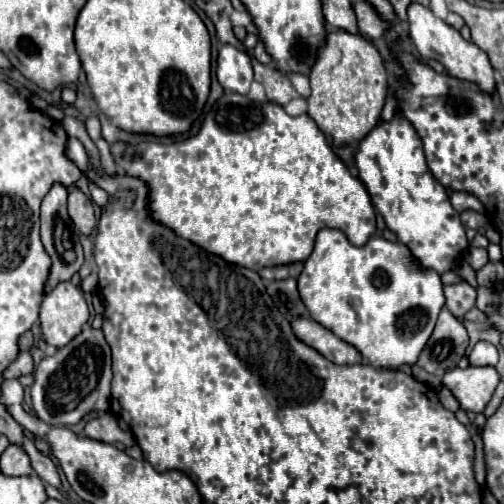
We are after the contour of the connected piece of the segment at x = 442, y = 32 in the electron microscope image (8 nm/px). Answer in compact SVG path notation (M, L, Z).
M412 2L408 6L408 24L410 24L410 38L414 40L420 56L424 58L436 58L440 60L446 70L456 76L456 78L462 78L462 80L470 80L470 82L476 82L484 92L494 92L494 86L496 86L496 80L494 80L494 70L490 66L490 60L488 56L472 42L466 42L460 32L456 28L452 28L450 24L446 24L444 20L436 18L426 6L422 4L416 4Z

